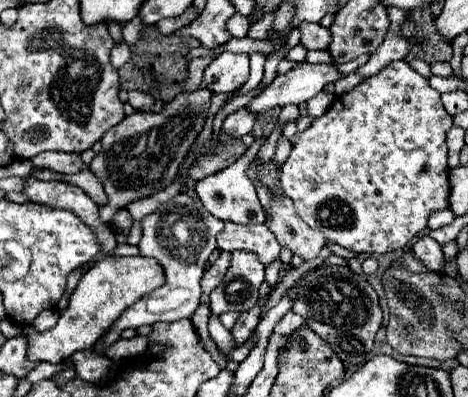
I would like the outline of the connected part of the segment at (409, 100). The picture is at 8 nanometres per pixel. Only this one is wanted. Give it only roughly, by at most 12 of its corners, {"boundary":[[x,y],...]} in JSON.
{"boundary":[[392,61],[298,133],[280,185],[354,253],[450,197],[440,93]]}

